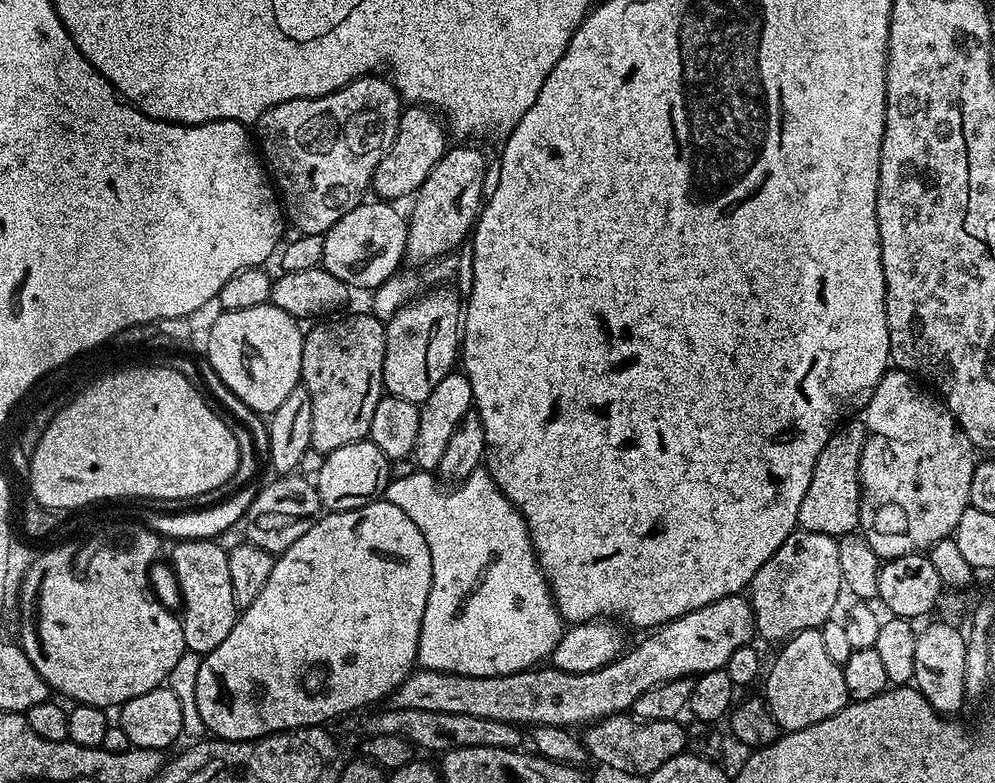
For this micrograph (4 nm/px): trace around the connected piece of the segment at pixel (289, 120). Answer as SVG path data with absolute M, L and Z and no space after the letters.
M369 74L341 83L325 96L287 100L263 112L255 122L254 136L287 223L298 226L303 235L323 236L334 222L338 222L338 218L342 218L342 214L350 214L350 210L357 208L367 197L364 195L369 195L374 170L396 138L401 111L400 93L391 79Z

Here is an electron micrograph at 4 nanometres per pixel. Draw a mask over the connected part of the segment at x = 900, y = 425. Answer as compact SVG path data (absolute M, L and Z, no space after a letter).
M893 367L884 373L878 386L872 391L870 402L862 409L862 419L864 429L868 431L868 440L864 444L860 459L860 526L858 531L866 538L866 542L870 542L870 550L874 550L874 554L878 554L881 561L893 560L915 552L924 552L933 548L939 540L949 539L955 533L958 518L962 518L962 510L966 510L970 506L968 503L970 478L974 478L974 470L978 463L977 453L960 425L957 424L956 419L952 417L952 411L948 409L943 399L937 398L931 391L929 391L930 393L924 392L923 387L925 388L925 385L913 373L903 372L901 368Z

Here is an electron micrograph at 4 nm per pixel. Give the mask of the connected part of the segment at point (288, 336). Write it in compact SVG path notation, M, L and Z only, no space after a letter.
M270 302L250 310L221 311L208 332L208 364L216 376L252 412L270 414L278 410L290 390L301 383L301 321L278 310Z

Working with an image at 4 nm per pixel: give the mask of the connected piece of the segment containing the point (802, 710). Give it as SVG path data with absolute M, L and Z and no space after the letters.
M818 628L802 630L783 641L780 653L772 660L772 669L763 677L763 699L774 714L776 725L784 732L797 732L814 722L822 722L849 703L846 678L841 665L826 655L826 645Z

